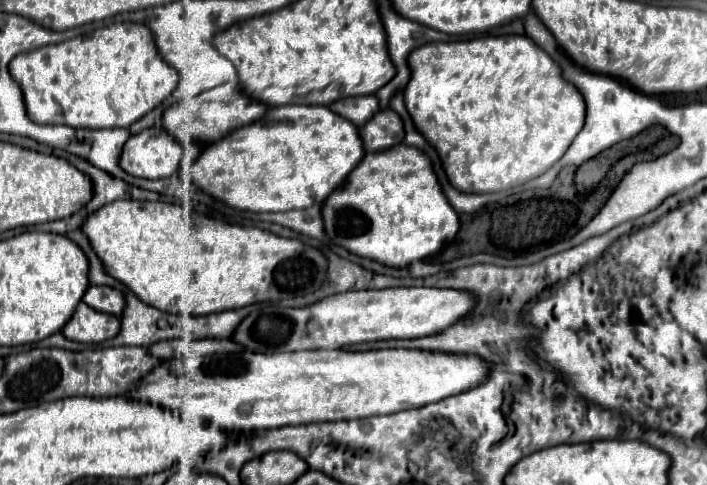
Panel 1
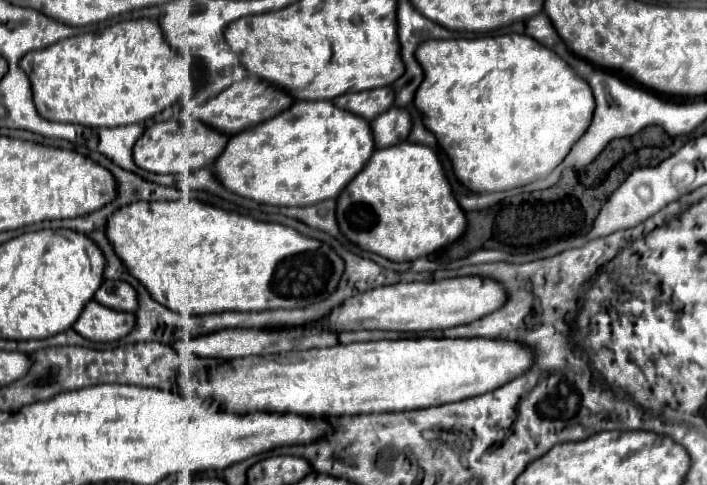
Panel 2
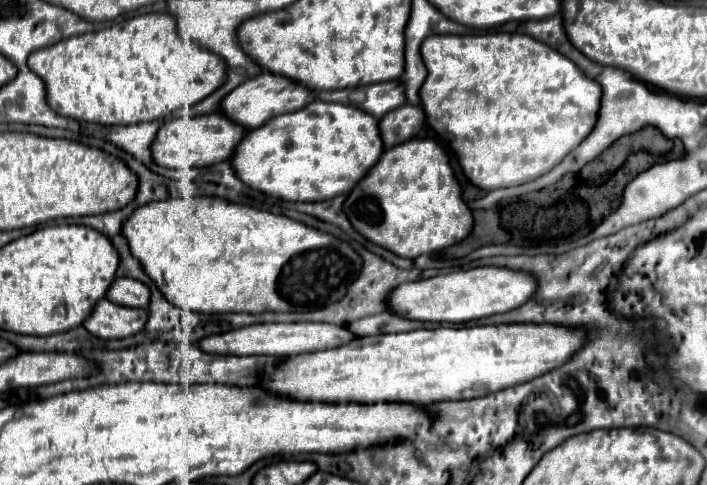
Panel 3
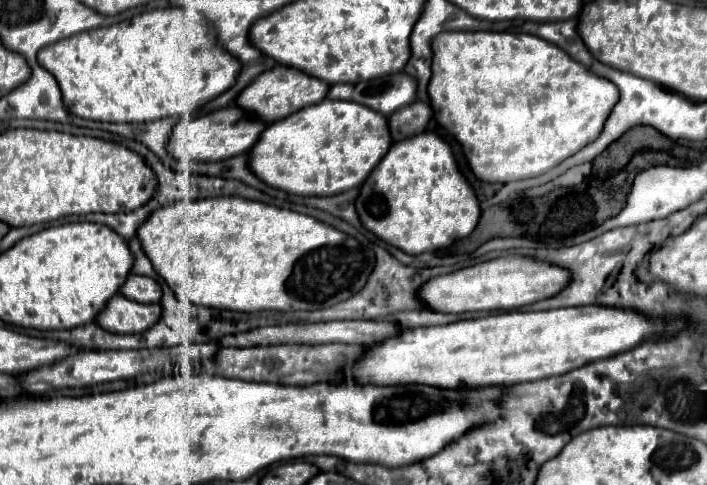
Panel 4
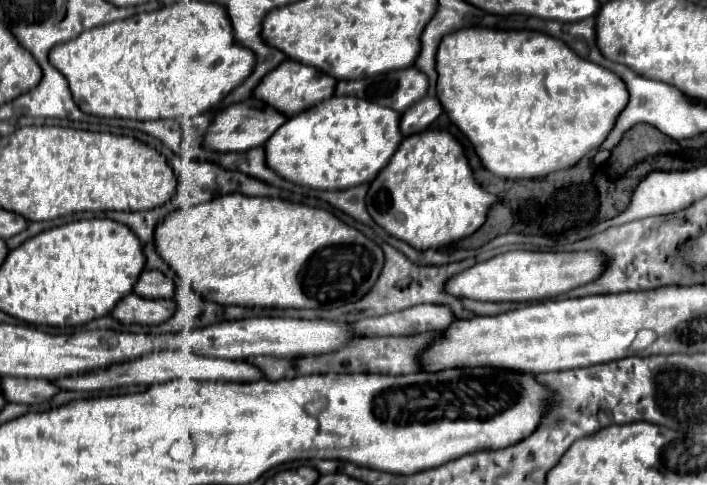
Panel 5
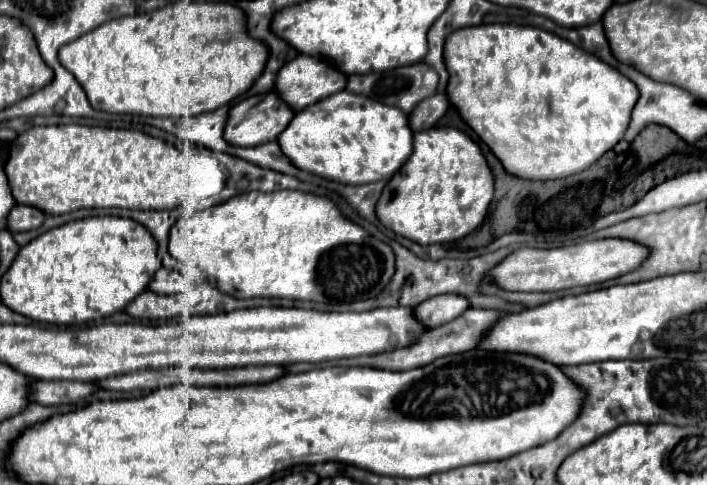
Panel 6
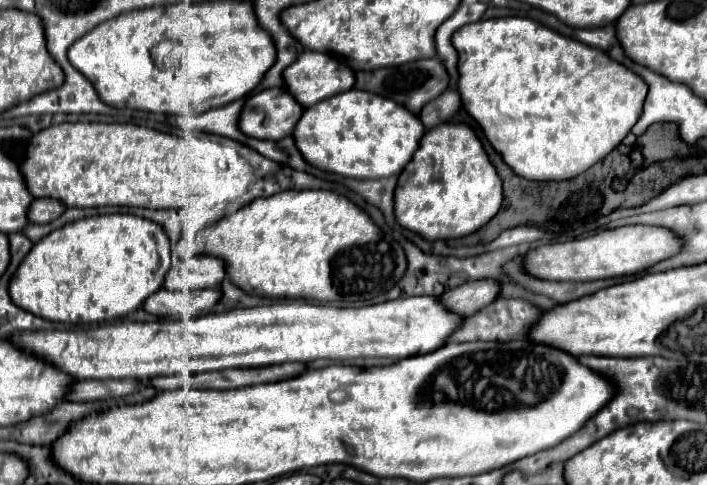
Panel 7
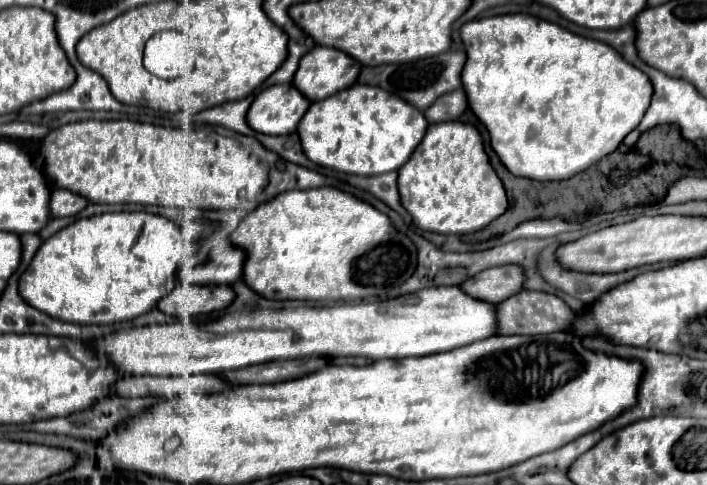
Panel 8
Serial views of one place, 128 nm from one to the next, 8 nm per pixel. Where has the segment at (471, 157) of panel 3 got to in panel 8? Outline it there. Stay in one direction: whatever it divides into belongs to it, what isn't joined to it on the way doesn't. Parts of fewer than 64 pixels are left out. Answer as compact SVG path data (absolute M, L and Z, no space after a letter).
M504 14L504 16L470 20L468 24L464 24L460 28L460 38L462 38L462 44L464 44L464 52L466 52L462 86L464 86L464 92L466 92L466 98L468 98L468 106L478 116L478 120L488 128L490 144L496 150L496 154L500 156L500 160L504 162L504 166L512 174L522 176L522 178L564 180L564 178L570 178L570 176L586 170L588 166L592 166L594 162L612 154L618 148L618 144L624 140L624 136L640 124L640 120L642 120L642 116L644 116L644 112L650 104L650 98L652 98L652 82L648 80L648 76L644 76L644 72L640 72L638 68L628 64L614 48L610 48L608 44L596 42L596 40L576 36L576 34L560 28L558 24L546 22L546 20L536 18L532 14Z

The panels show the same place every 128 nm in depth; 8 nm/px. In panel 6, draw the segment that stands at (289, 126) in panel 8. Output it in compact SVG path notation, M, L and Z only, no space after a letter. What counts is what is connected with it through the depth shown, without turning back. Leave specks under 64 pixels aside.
M256 94L256 96L248 96L240 102L236 102L230 112L228 112L228 124L224 128L224 140L228 140L228 144L236 144L236 146L256 146L256 144L266 144L278 138L278 134L290 124L290 120L294 118L294 112L274 94Z

